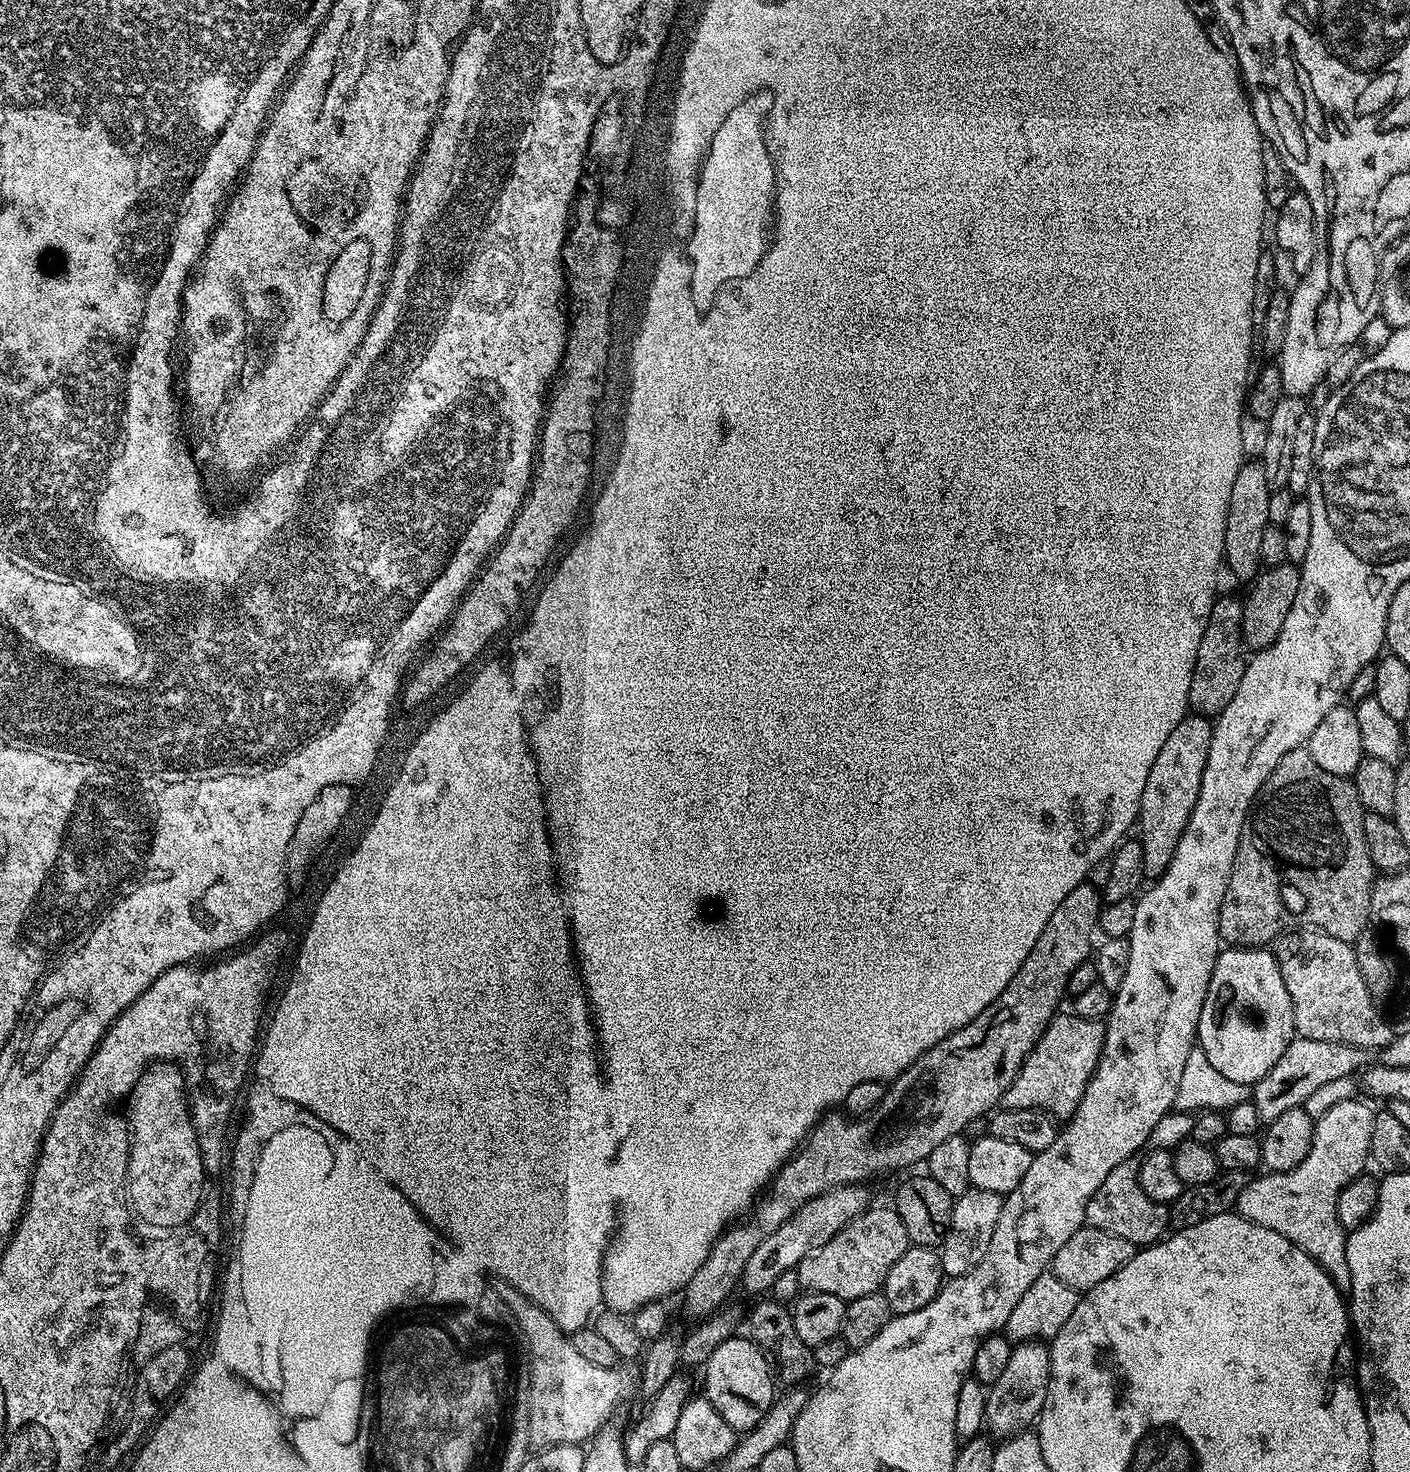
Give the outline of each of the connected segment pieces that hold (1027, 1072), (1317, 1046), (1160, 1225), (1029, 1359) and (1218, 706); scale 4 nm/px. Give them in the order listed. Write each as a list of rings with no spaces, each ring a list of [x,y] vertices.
[[[1057,1015],[1048,1023],[1048,1029],[1024,1059],[1019,1074],[1002,1097],[1005,1109],[1039,1108],[1056,1118],[1071,1118],[1075,1114],[1086,1086],[1100,1064],[1105,1025],[1098,1020],[1067,1015]]]
[[[1294,1038],[1282,1058],[1278,1058],[1275,1066],[1254,1085],[1254,1103],[1261,1121],[1273,1120],[1278,1114],[1286,1114],[1286,1110],[1303,1106],[1314,1090],[1319,1090],[1326,1082],[1334,1082],[1334,1078],[1356,1074],[1364,1063],[1369,1063],[1368,1056],[1365,1049],[1351,1048],[1348,1044]]]
[[[1132,1162],[1114,1166],[1114,1170],[1106,1176],[1106,1182],[1098,1186],[1094,1198],[1086,1206],[1084,1219],[1087,1227],[1118,1234],[1118,1238],[1126,1238],[1126,1242],[1137,1246],[1147,1246],[1157,1243],[1169,1231],[1170,1208],[1147,1196],[1138,1182],[1137,1171],[1137,1165]]]
[[[1044,1342],[1017,1343],[1010,1354],[1010,1362],[996,1384],[987,1389],[988,1405],[984,1411],[987,1427],[993,1428],[1000,1438],[1017,1436],[1037,1423],[1044,1409],[1050,1386],[1052,1353]]]
[[[1211,616],[1208,619],[1204,636],[1195,659],[1194,674],[1191,676],[1189,709],[1209,718],[1220,714],[1230,704],[1231,698],[1238,692],[1238,685],[1245,672],[1247,657],[1241,634],[1241,616]]]

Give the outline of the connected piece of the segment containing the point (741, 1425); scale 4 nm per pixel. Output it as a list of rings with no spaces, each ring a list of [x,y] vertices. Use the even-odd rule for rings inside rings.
[[[733,1338],[722,1342],[702,1368],[704,1373],[703,1391],[708,1401],[726,1418],[731,1428],[747,1430],[754,1427],[772,1408],[774,1381],[771,1370],[766,1366],[766,1358],[751,1339]]]

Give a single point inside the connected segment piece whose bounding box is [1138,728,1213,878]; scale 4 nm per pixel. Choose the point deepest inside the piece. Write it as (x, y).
(1173, 787)

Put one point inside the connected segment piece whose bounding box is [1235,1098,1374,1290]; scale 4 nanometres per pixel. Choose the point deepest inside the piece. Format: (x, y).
(1302, 1204)

